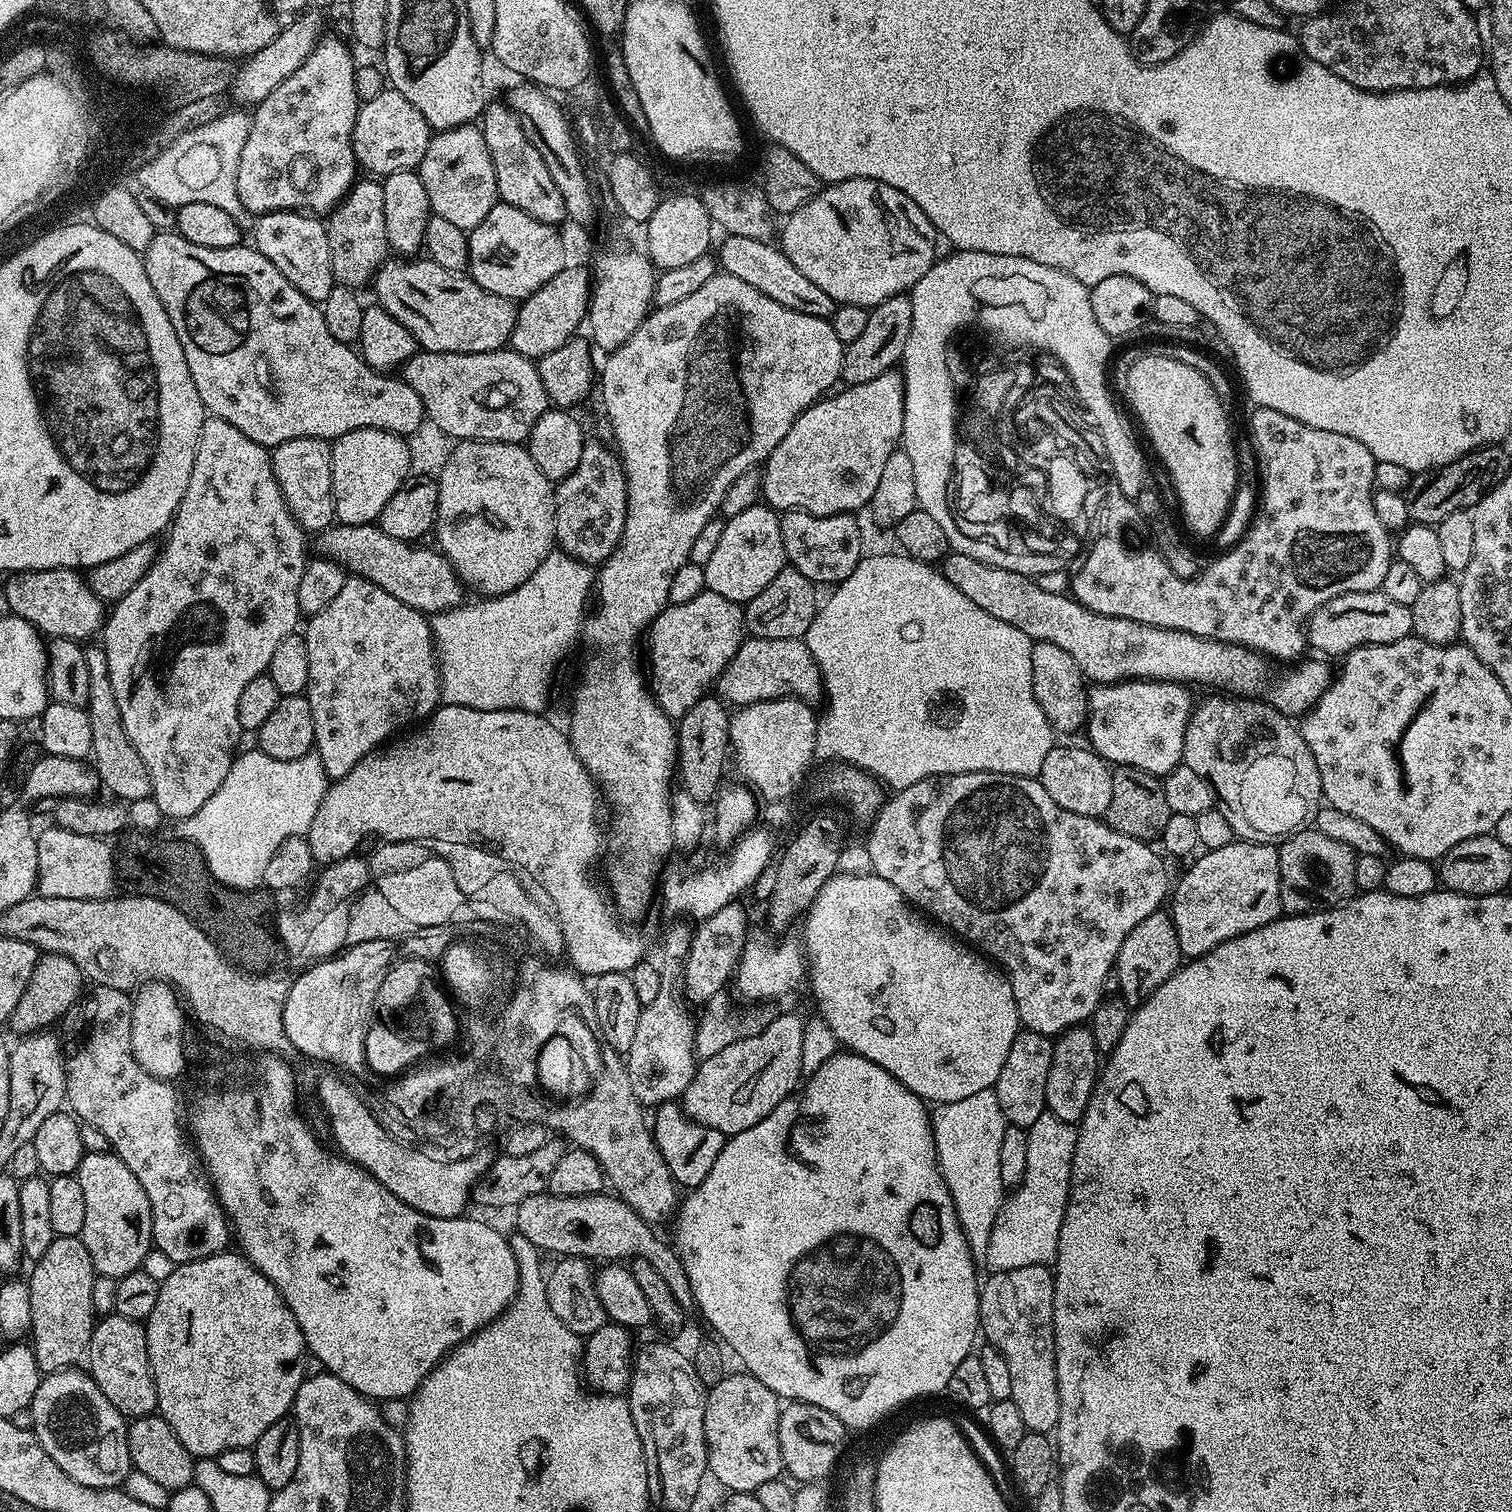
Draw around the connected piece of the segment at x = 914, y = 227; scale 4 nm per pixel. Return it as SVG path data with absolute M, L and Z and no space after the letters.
M850 178L837 184L821 187L818 195L807 200L802 206L798 206L798 210L787 213L785 220L788 221L784 224L784 233L781 234L780 240L778 236L779 247L784 249L786 258L790 258L790 262L794 262L794 266L798 266L798 270L802 270L802 274L806 274L806 278L810 278L815 286L824 290L830 298L836 301L837 305L849 304L871 310L887 299L907 293L909 291L908 280L917 283L918 278L922 278L922 274L926 274L926 270L930 270L930 266L938 259L938 253L936 253L938 233L930 222L930 218L926 218L926 214L922 214L920 207L906 194L902 194L902 190L894 190L894 186L886 186L886 182L878 182L874 178Z

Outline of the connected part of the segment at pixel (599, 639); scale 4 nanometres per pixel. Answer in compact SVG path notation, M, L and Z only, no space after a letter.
M720 272L719 274L712 276L710 282L705 282L700 289L694 290L694 294L682 298L682 302L674 302L665 308L656 308L655 310L649 311L648 316L642 322L642 326L638 326L638 330L634 330L634 334L630 334L630 338L626 343L624 343L624 345L616 349L614 352L607 353L605 360L608 361L605 362L604 368L602 364L602 380L604 376L604 408L608 411L609 418L612 419L612 432L616 435L617 444L615 447L618 449L618 455L624 466L624 478L628 481L628 517L624 523L624 529L620 535L618 546L609 554L607 560L599 565L598 571L594 576L594 599L591 601L590 611L585 615L584 623L582 625L582 640L585 640L585 642L592 647L592 653L589 654L588 661L585 662L584 669L580 672L580 685L577 686L576 693L572 696L572 725L567 725L566 731L572 741L572 749L578 754L582 766L586 766L586 770L591 774L592 779L596 781L603 799L606 801L607 807L608 804L612 807L612 832L610 828L610 844L611 847L612 844L616 847L616 857L614 857L608 864L609 881L607 880L607 883L610 885L610 896L614 901L615 907L619 909L625 917L627 917L626 915L640 916L648 907L651 906L652 892L654 896L654 889L657 887L658 877L661 875L662 869L665 867L663 856L666 855L668 851L673 851L672 794L674 791L674 785L672 785L672 780L674 784L674 773L678 768L676 763L676 728L674 727L673 717L667 716L666 713L661 710L656 701L656 697L652 694L651 687L646 686L646 672L645 669L644 672L640 669L640 652L636 647L638 647L639 644L641 647L642 637L645 635L646 629L651 625L653 618L655 618L663 608L668 607L670 603L668 598L668 595L670 594L670 578L674 578L674 574L683 564L689 563L688 555L690 554L690 546L694 546L694 538L698 538L699 532L702 531L702 526L706 526L706 522L713 520L717 513L719 513L722 498L726 494L726 490L730 490L730 482L734 482L734 478L738 478L738 474L751 472L757 466L763 465L764 461L768 459L768 455L774 450L774 446L778 446L778 442L782 442L782 438L786 438L786 430L790 430L790 426L799 418L801 412L805 412L810 405L821 399L821 397L828 393L830 386L833 385L836 380L841 379L845 347L846 345L844 345L838 338L838 334L834 334L834 326L832 325L831 319L815 317L811 314L798 313L797 310L792 310L787 306L782 306L781 303L766 297L762 294L761 290L756 290L753 286L750 286L749 283L742 282L738 278L734 278L725 272Z

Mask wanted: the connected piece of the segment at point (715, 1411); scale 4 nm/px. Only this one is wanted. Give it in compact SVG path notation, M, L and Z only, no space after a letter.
M737 1371L737 1376L725 1374L722 1382L707 1389L705 1402L705 1442L708 1447L708 1471L722 1482L728 1492L755 1492L762 1482L770 1482L781 1475L780 1447L778 1446L778 1418L782 1401L758 1378Z

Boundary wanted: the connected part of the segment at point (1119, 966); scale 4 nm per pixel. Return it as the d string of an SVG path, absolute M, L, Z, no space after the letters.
M1164 910L1150 914L1150 918L1138 922L1138 926L1126 934L1126 942L1122 942L1122 950L1118 950L1114 971L1121 983L1119 995L1129 1006L1143 1004L1150 994L1154 994L1154 990L1158 990L1158 986L1162 986L1162 982L1166 982L1166 978L1176 973L1181 964L1178 934L1171 915Z

